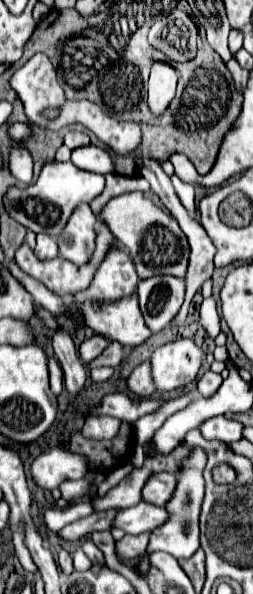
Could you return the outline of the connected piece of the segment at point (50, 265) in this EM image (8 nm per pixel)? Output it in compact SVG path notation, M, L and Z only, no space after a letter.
M102 225L96 237L96 249L90 257L88 263L84 265L74 265L68 259L52 259L52 261L42 261L34 255L34 251L24 243L18 251L16 251L16 265L30 277L34 277L36 281L40 281L42 285L46 285L52 293L66 297L66 295L74 295L76 291L82 291L82 287L86 287L86 283L90 283L92 275L94 275L94 267L98 267L98 259L102 259L102 255L106 255L106 247L110 247L110 243L114 243L114 235L110 235L110 231Z

